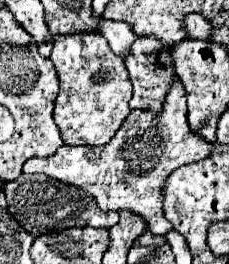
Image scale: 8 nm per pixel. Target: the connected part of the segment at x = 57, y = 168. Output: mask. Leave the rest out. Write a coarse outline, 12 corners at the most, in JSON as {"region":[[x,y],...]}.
{"region":[[173,75],[161,115],[131,111],[103,147],[29,159],[101,211],[165,235],[161,187],[211,145],[189,131]]}

